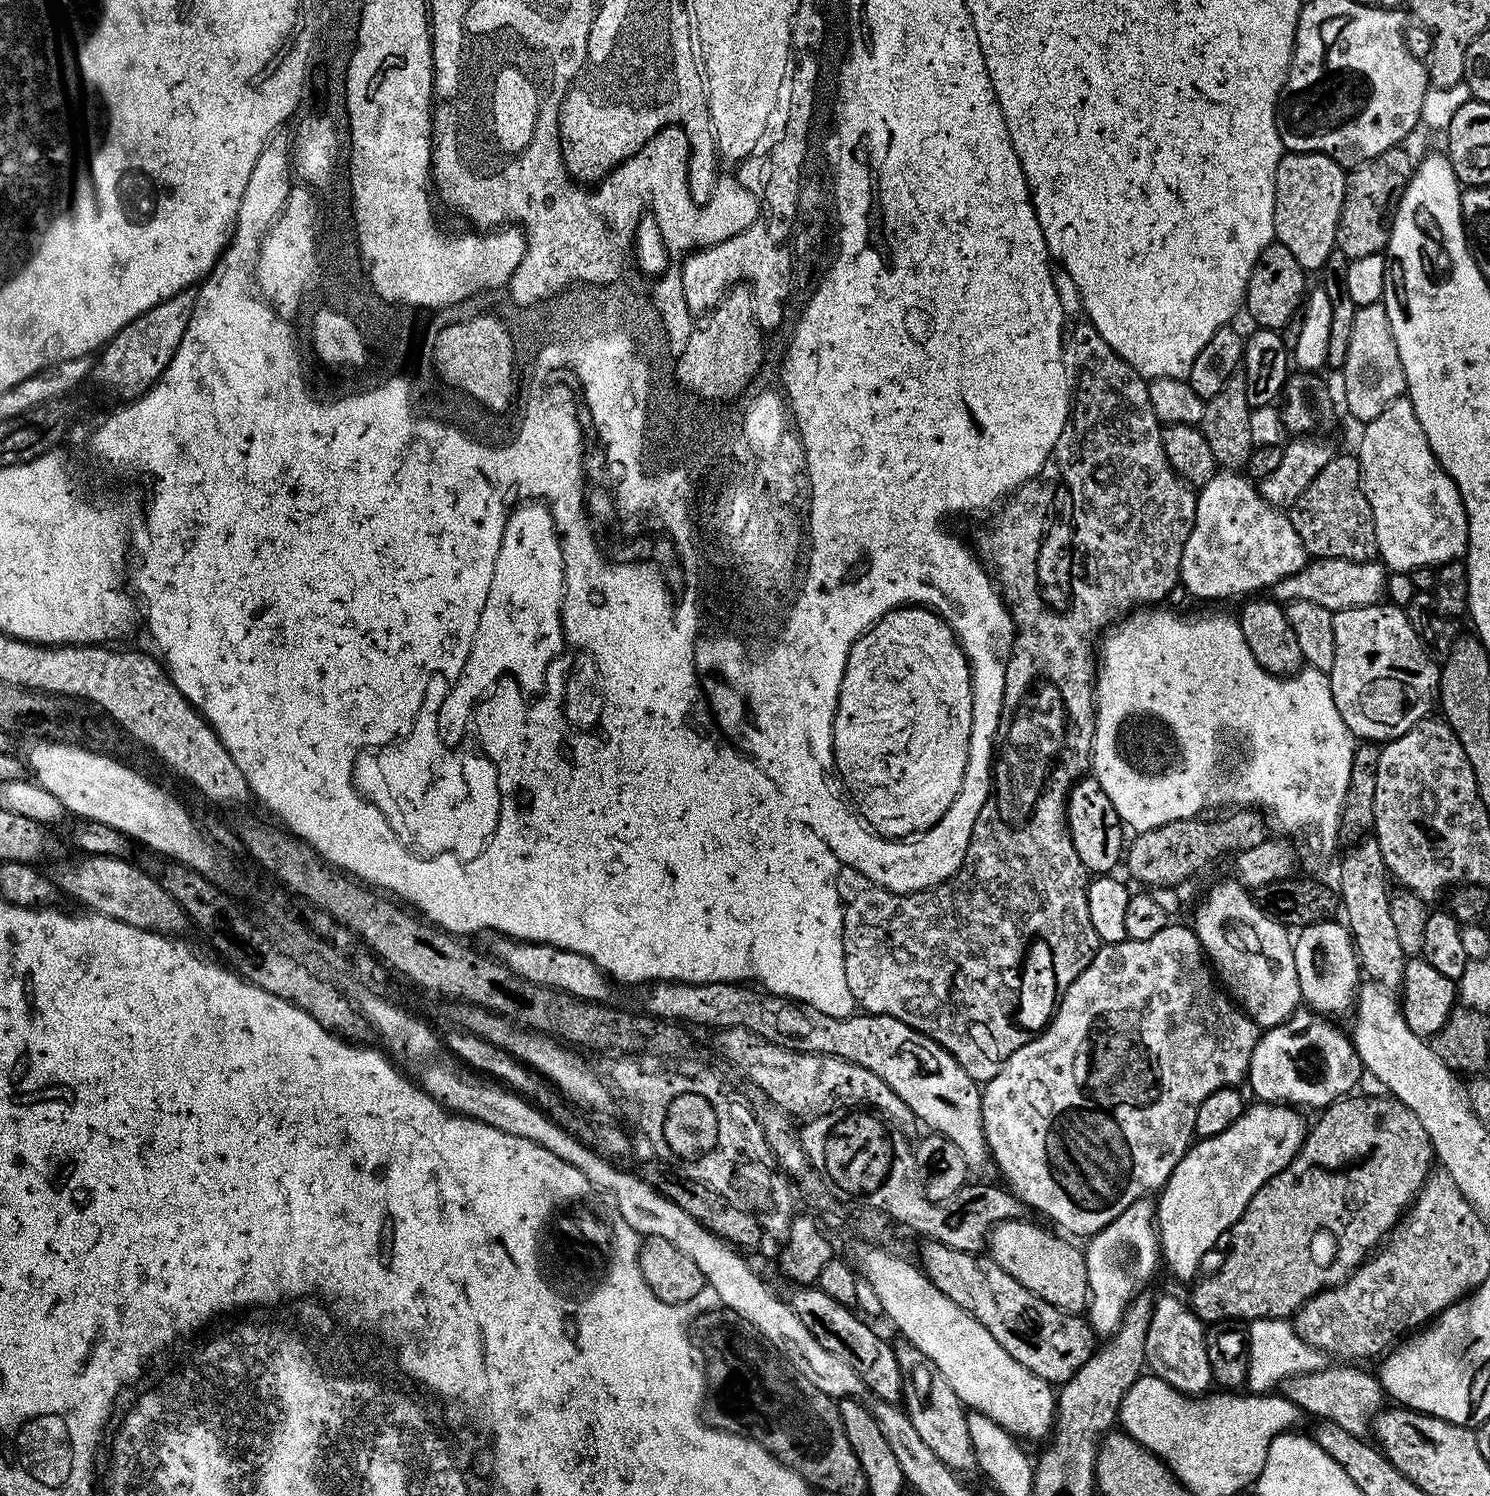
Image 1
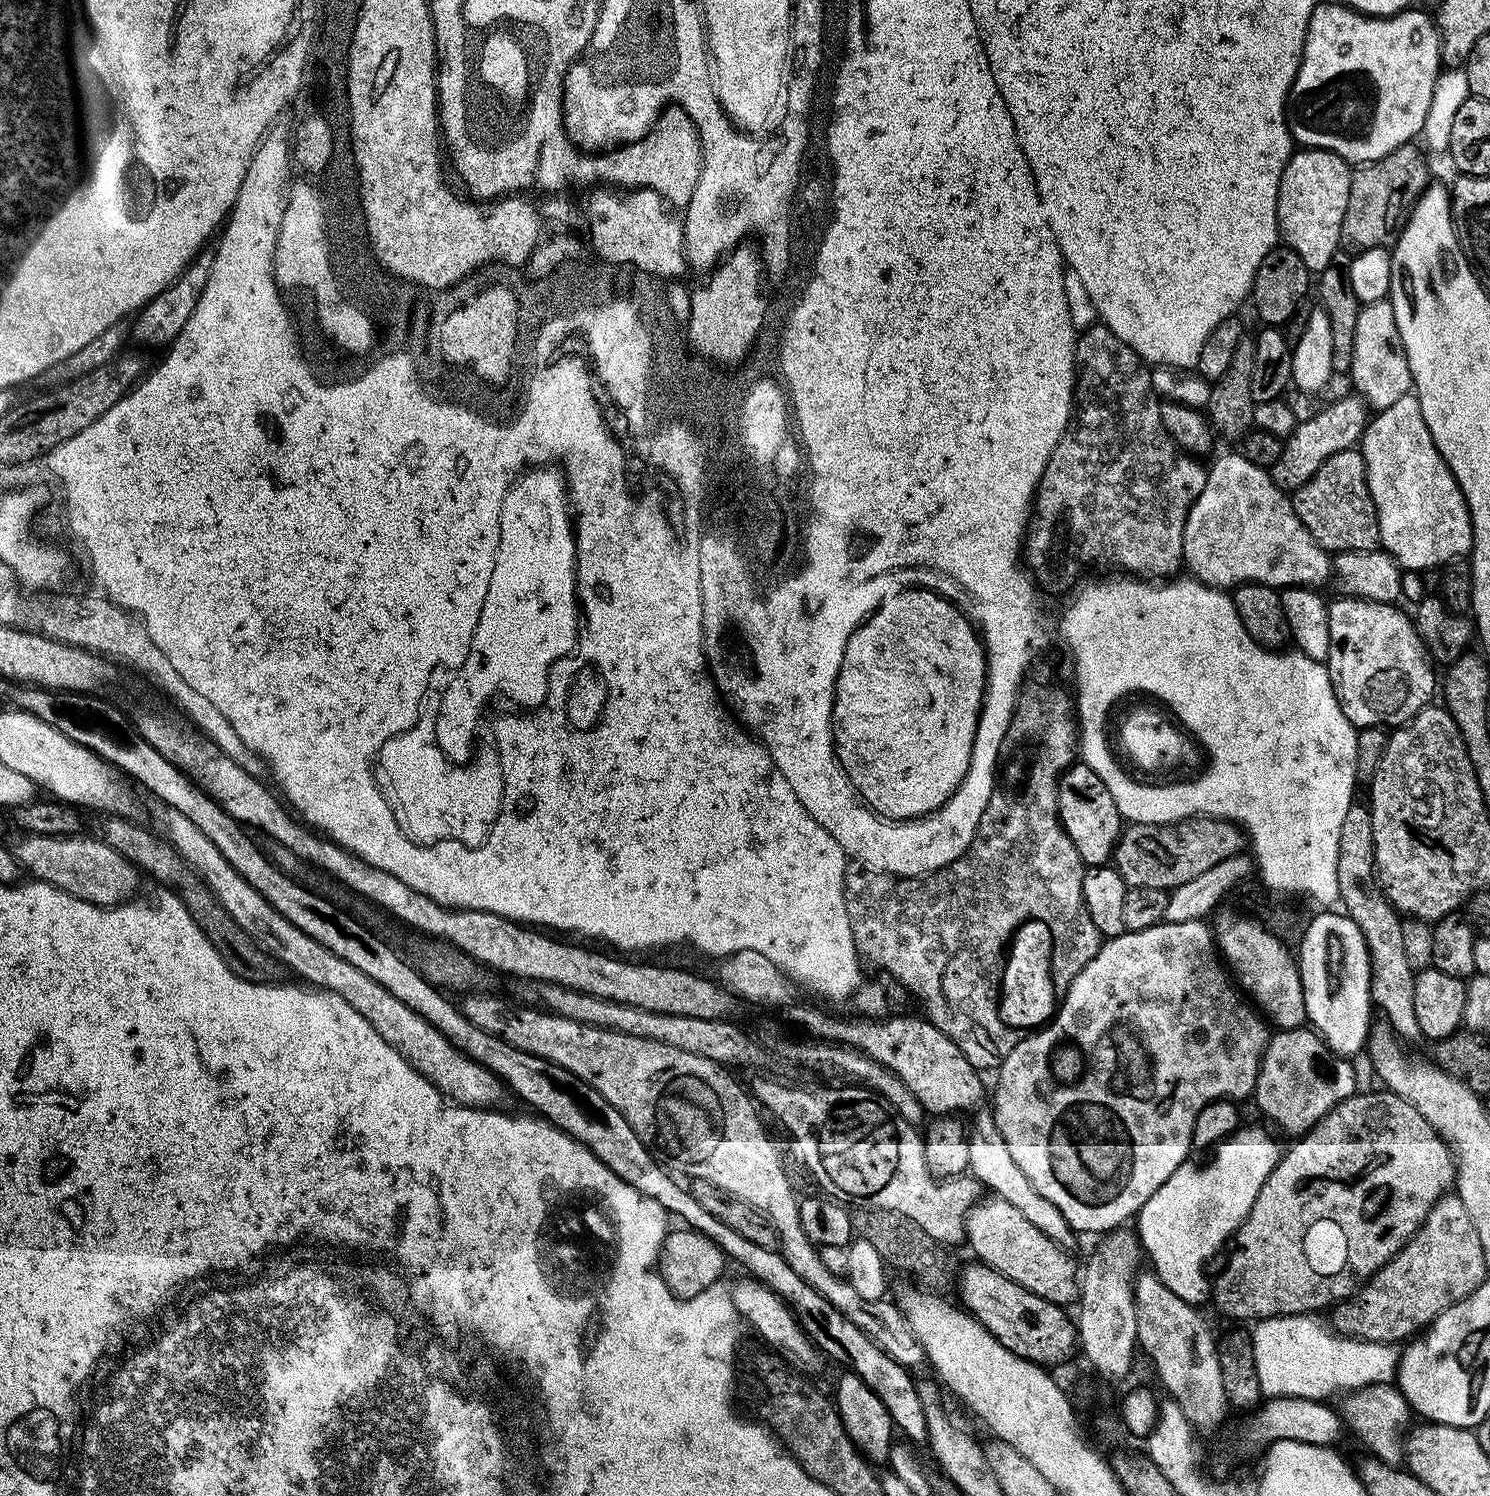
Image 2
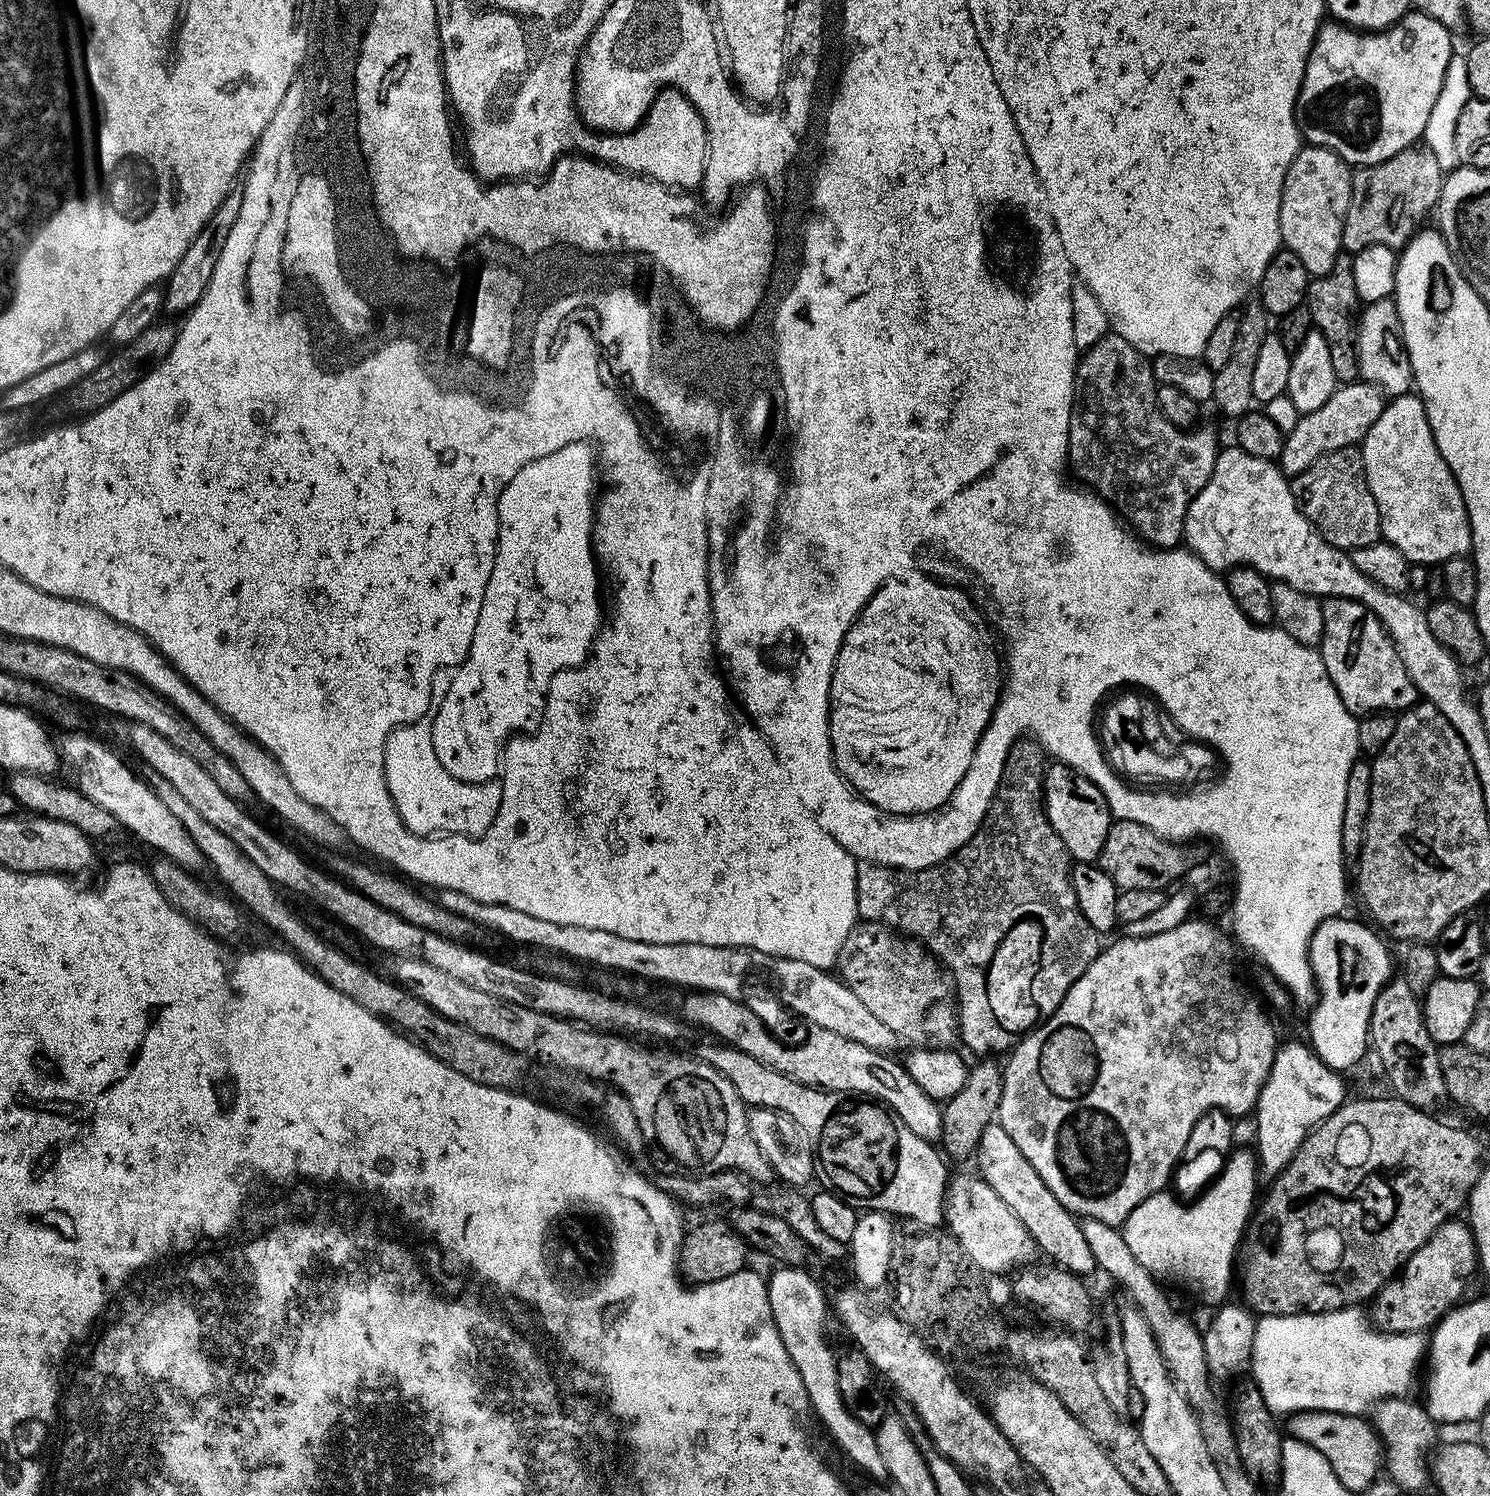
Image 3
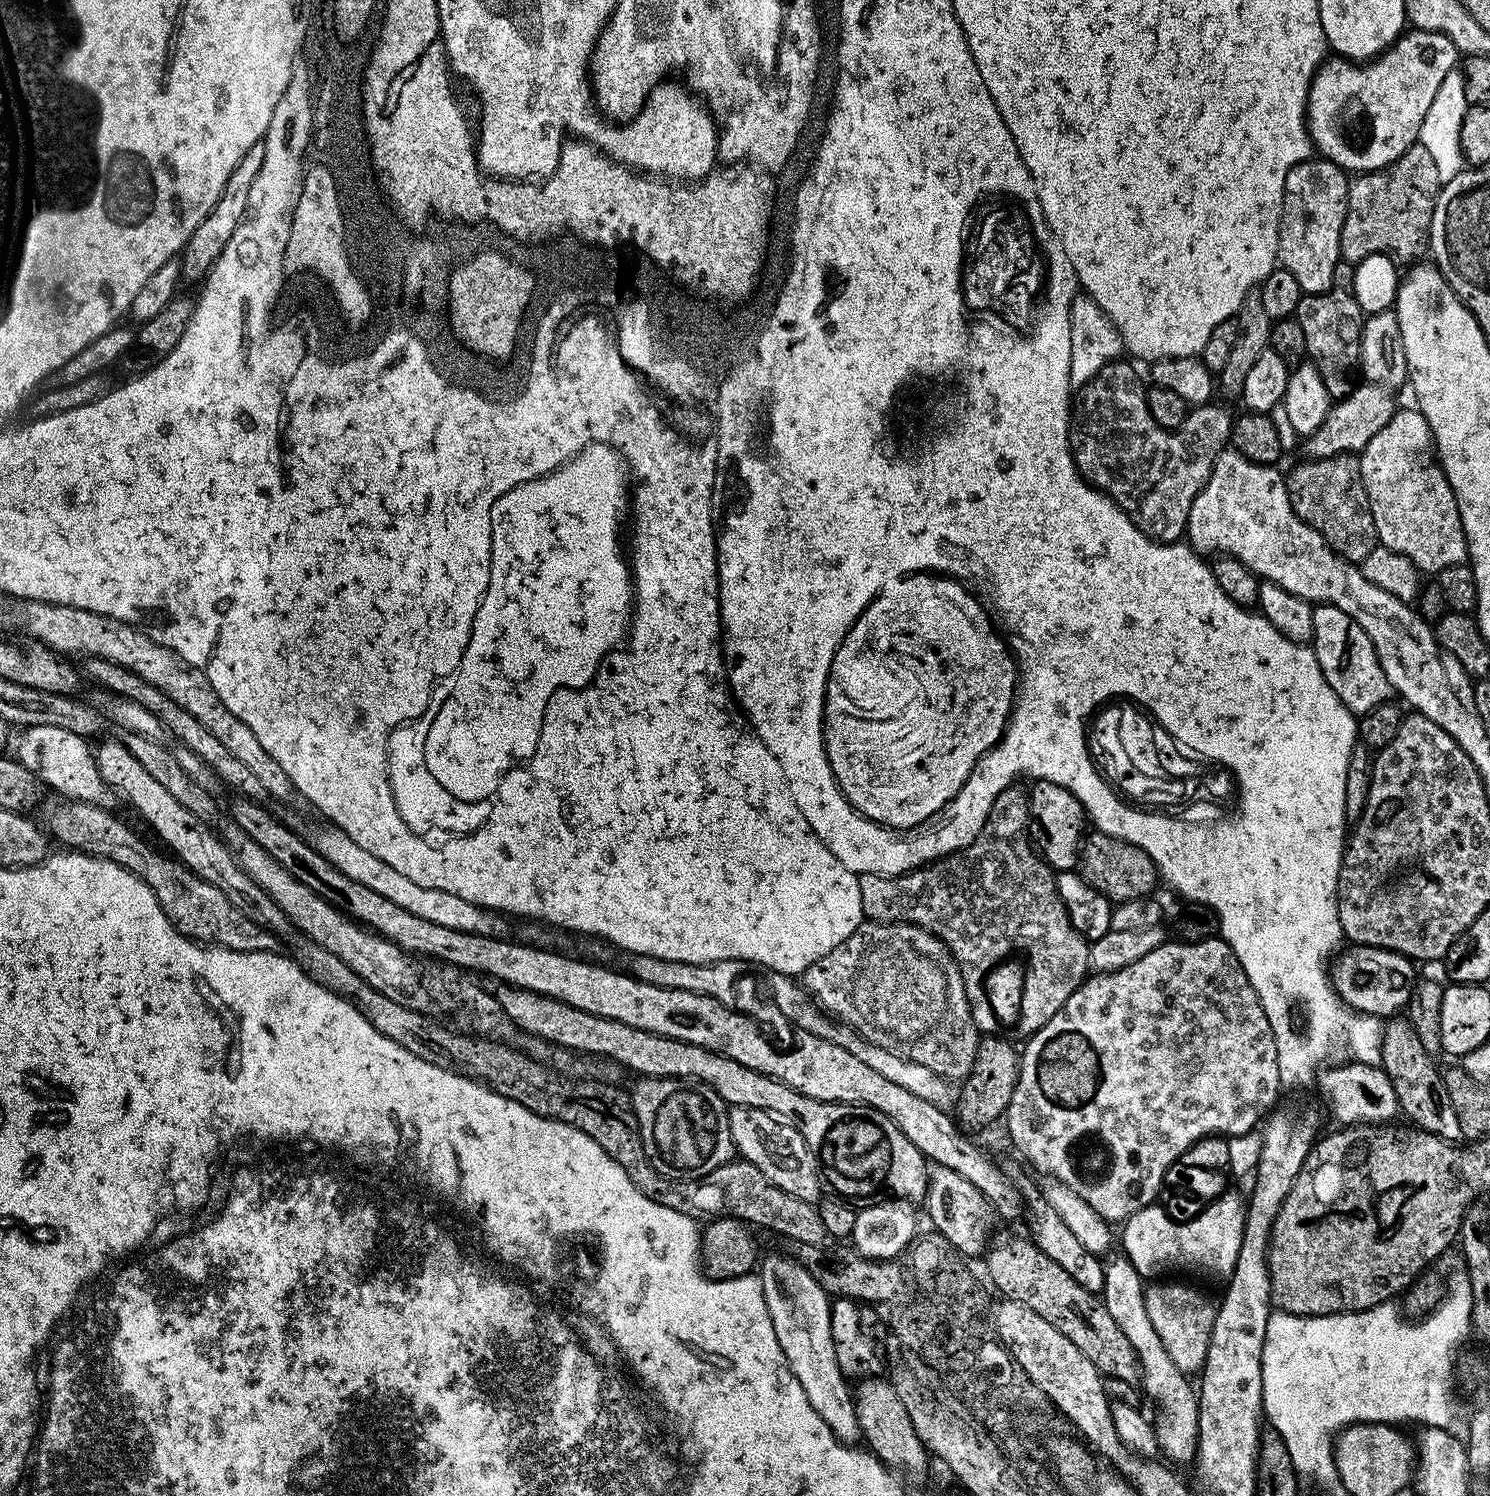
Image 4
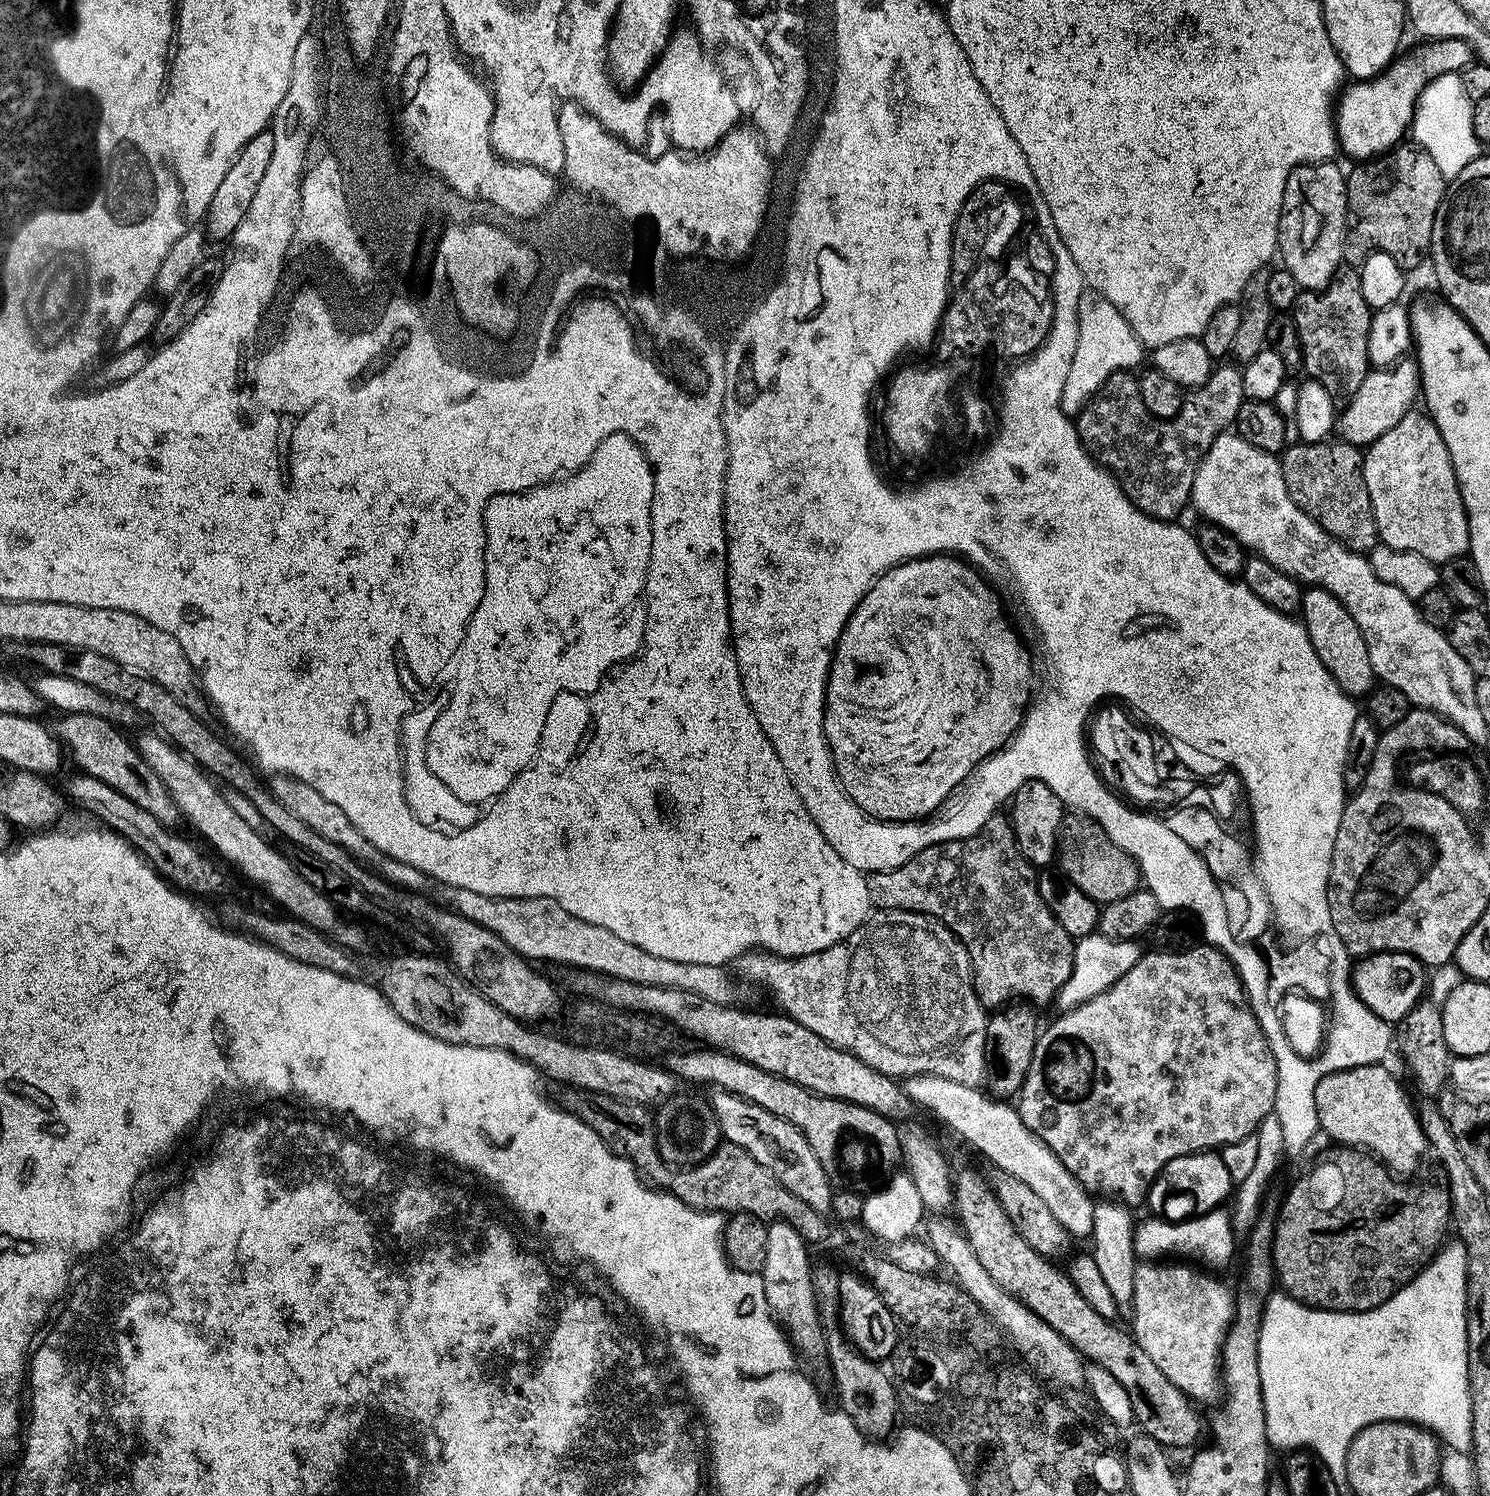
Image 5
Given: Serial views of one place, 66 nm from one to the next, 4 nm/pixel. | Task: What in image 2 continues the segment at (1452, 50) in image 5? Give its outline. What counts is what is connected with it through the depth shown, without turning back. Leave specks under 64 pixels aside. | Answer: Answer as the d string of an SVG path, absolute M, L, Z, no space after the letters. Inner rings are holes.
M1344 2L1317 3L1310 14L1304 57L1292 83L1290 107L1286 112L1288 132L1304 148L1325 148L1352 166L1369 164L1398 150L1398 146L1413 143L1423 133L1441 71L1439 31L1433 17L1419 12L1416 6L1392 16L1372 16L1357 12Z

